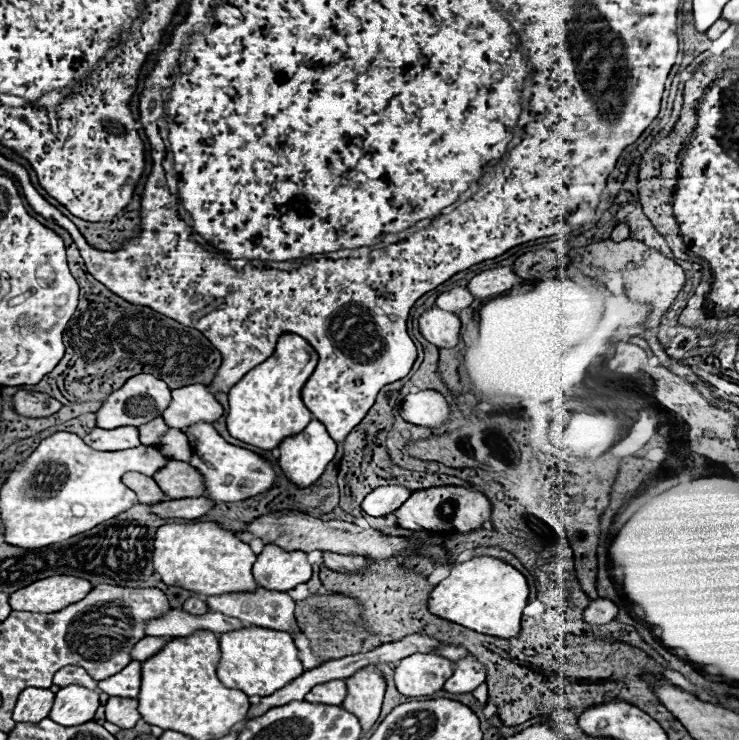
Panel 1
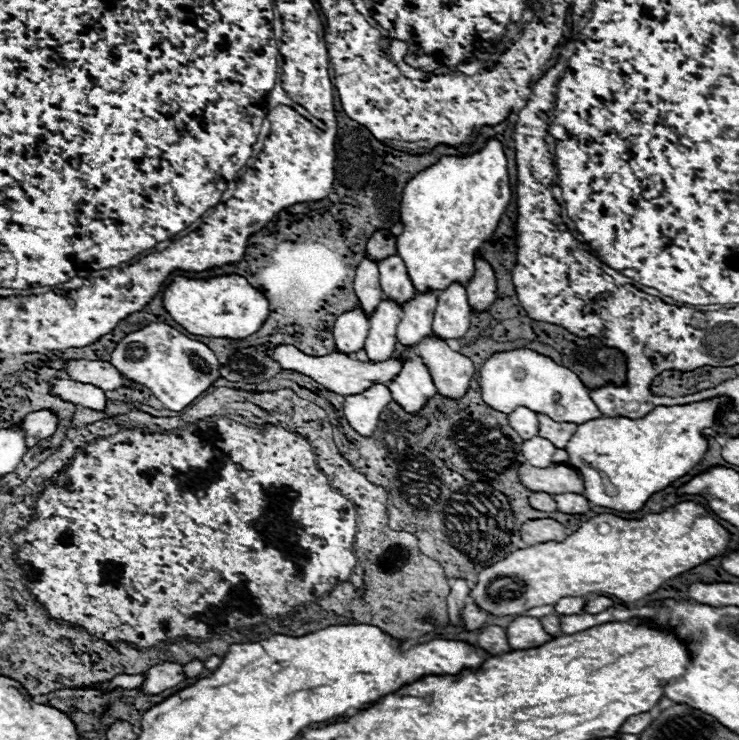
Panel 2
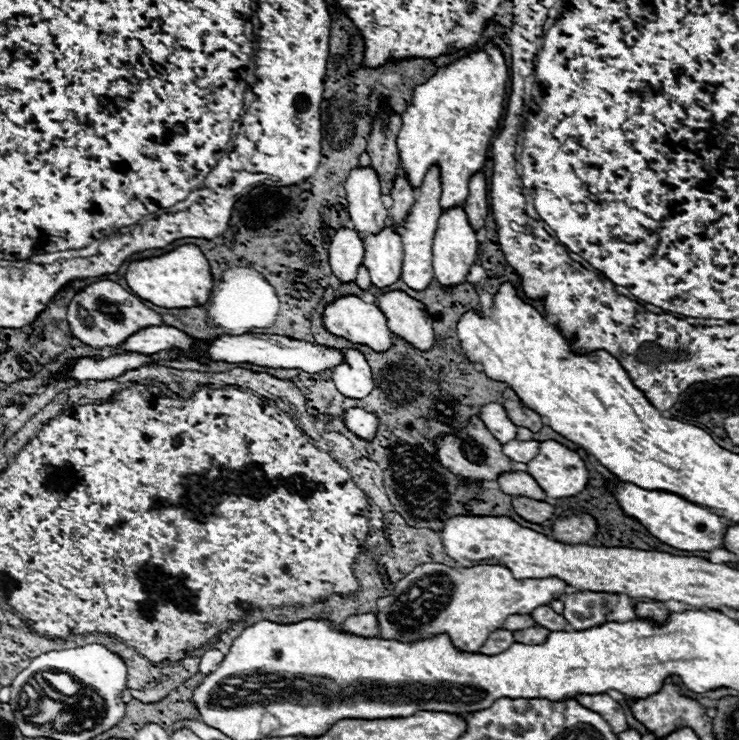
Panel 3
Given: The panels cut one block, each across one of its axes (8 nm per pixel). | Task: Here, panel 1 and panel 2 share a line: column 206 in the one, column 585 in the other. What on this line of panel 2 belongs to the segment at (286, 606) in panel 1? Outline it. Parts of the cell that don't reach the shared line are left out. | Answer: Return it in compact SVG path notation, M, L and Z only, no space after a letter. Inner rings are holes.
M566 596L560 602L556 602L554 610L558 614L580 614L584 610L586 598L578 598L578 596Z

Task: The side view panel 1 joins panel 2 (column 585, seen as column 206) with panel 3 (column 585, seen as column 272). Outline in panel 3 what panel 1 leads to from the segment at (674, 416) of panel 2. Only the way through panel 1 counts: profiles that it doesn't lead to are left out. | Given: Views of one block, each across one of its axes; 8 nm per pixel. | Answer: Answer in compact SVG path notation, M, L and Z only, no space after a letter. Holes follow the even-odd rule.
M554 440L540 444L540 452L528 462L528 474L550 498L578 494L588 482L582 458Z

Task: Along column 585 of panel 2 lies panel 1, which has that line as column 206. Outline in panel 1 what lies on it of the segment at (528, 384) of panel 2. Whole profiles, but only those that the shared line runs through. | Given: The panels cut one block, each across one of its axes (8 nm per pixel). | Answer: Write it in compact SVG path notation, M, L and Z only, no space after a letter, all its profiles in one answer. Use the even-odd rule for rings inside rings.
M188 384L172 390L172 404L162 418L172 428L184 428L196 422L216 422L224 414L222 404L206 384Z

